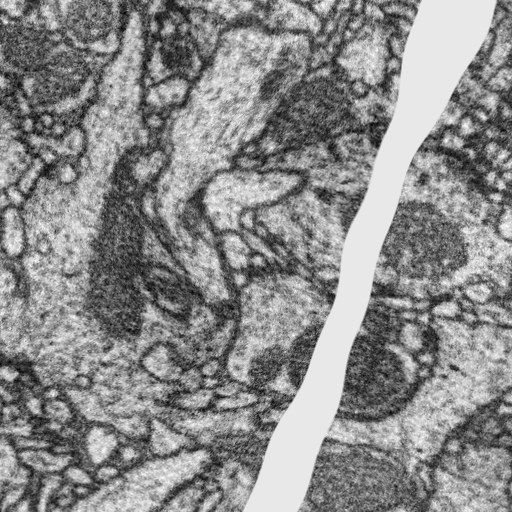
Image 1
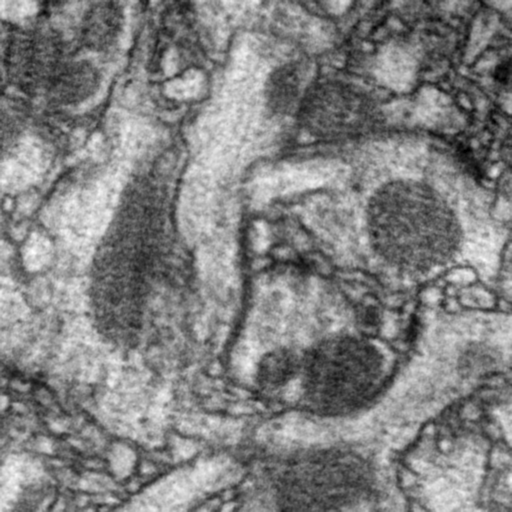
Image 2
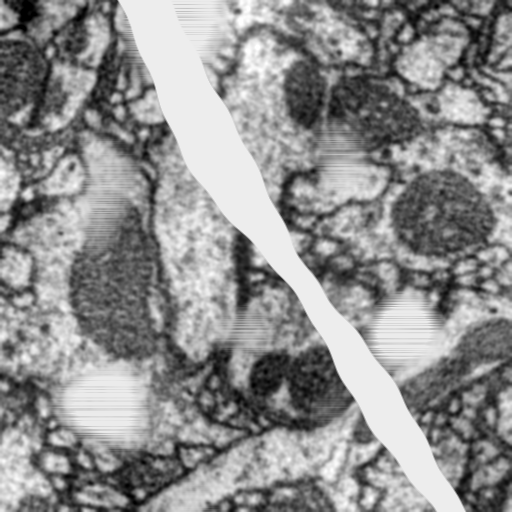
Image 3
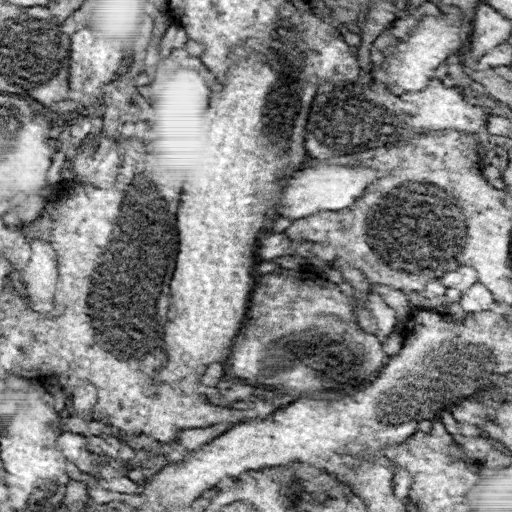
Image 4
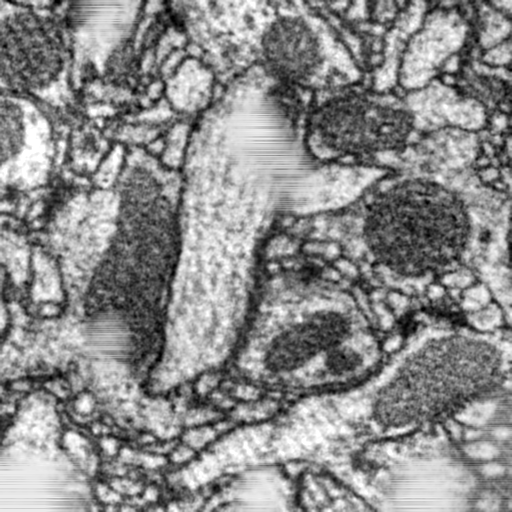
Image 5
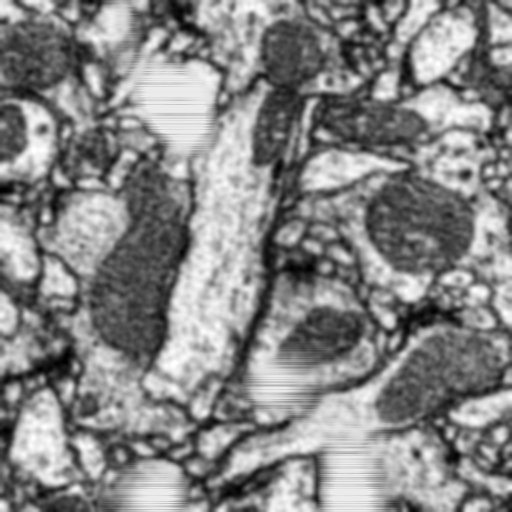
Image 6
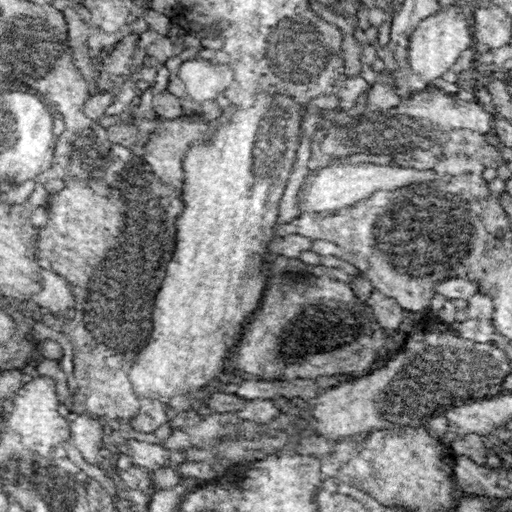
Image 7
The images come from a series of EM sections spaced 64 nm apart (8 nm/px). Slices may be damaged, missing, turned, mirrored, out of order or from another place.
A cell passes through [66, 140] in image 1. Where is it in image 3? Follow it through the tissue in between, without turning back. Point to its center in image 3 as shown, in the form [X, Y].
[68, 181]

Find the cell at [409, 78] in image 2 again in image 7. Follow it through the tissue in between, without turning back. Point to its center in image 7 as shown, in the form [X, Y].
[436, 45]

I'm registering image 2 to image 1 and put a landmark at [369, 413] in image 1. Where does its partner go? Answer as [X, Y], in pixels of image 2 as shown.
[343, 411]

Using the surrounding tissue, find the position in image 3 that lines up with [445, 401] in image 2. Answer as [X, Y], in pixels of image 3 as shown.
[453, 385]

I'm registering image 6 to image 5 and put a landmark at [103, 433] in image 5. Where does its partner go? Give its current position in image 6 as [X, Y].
[107, 439]

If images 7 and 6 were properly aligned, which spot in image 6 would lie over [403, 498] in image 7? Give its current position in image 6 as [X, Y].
[408, 498]

